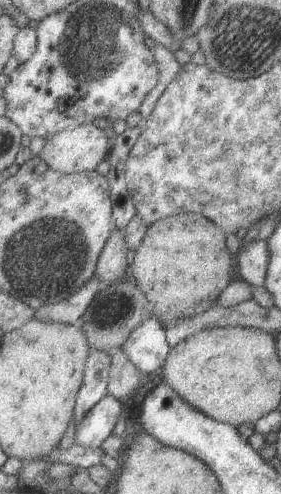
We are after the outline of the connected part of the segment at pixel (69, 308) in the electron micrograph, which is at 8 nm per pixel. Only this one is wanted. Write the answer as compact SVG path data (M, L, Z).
M97 274L94 276L94 280L90 280L88 284L84 284L84 288L81 288L80 292L72 294L70 298L37 309L38 320L79 325L88 306L92 304L92 300L99 293L98 284L102 284L102 281Z

